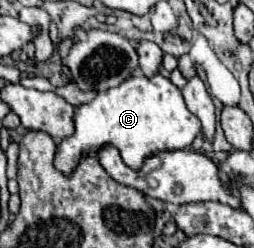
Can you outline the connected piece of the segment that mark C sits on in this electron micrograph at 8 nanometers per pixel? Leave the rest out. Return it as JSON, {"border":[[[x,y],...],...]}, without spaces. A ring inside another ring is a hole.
{"border":[[[161,74],[153,78],[133,76],[125,80],[125,84],[111,88],[105,94],[97,94],[89,104],[77,108],[75,134],[59,142],[55,166],[57,170],[69,174],[77,166],[79,158],[87,156],[87,152],[95,154],[105,144],[113,144],[119,148],[125,164],[137,170],[153,152],[189,148],[199,134],[201,122],[187,110],[181,88]]]}

